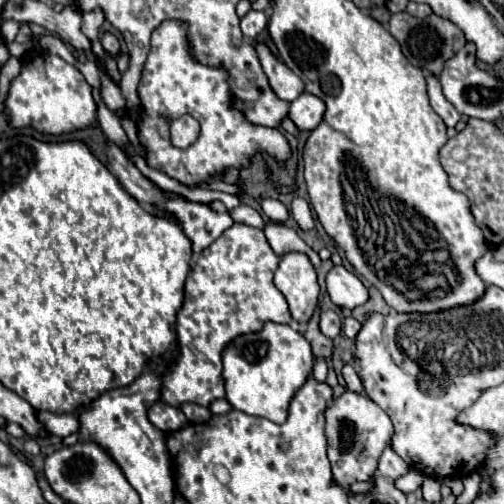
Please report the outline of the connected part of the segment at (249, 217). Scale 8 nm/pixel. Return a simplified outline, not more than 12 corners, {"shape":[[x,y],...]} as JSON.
{"shape":[[247,205],[231,209],[233,221],[265,227],[261,214]]}

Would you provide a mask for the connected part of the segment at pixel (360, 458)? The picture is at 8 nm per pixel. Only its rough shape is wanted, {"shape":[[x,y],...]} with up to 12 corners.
{"shape":[[345,391],[325,411],[333,483],[375,475],[389,415]]}

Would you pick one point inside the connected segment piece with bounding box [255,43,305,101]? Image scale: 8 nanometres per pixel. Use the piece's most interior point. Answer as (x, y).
(283, 81)

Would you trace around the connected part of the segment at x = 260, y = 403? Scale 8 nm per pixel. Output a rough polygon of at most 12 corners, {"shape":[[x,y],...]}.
{"shape":[[267,321],[223,349],[225,399],[287,419],[313,371],[307,339]]}

